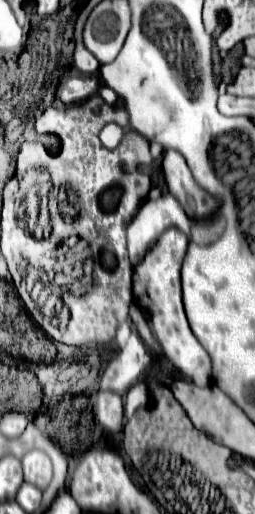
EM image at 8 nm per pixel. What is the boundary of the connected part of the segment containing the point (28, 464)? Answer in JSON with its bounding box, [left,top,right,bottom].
[23,450,51,490]

